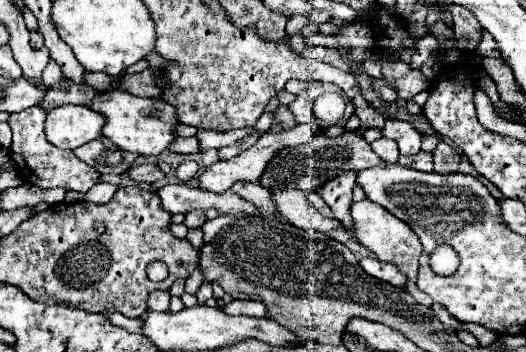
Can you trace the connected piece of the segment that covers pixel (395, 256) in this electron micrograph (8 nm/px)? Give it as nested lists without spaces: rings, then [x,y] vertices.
[[[363,199],[363,201],[357,201],[351,205],[351,217],[355,221],[355,227],[353,231],[357,233],[357,241],[371,249],[379,261],[387,261],[387,263],[395,263],[395,267],[399,267],[399,271],[403,271],[403,275],[407,275],[407,291],[415,297],[417,303],[421,305],[427,305],[431,307],[433,305],[433,299],[419,291],[415,279],[417,279],[417,269],[419,269],[419,255],[421,255],[421,243],[419,243],[419,237],[401,221],[397,219],[395,215],[391,215],[385,207],[379,207],[377,203],[371,203],[369,199]]]

